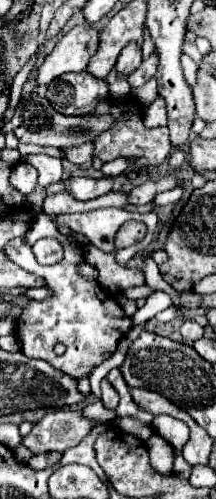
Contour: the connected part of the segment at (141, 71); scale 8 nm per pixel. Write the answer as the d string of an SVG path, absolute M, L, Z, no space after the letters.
M152 54L148 60L144 60L144 62L140 64L140 68L138 68L132 76L128 76L128 84L130 84L130 88L140 88L142 84L146 84L146 82L154 76L156 66L158 66L158 56Z

